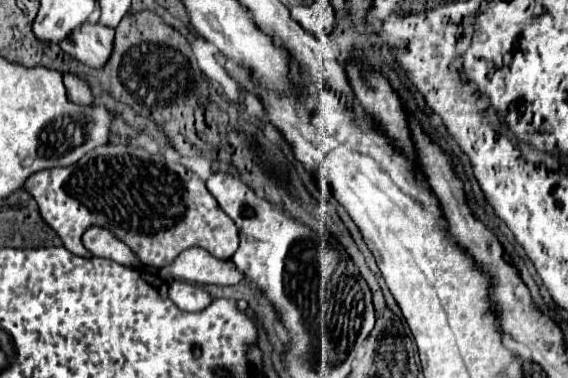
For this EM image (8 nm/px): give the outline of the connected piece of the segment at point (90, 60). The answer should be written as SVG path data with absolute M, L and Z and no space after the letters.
M84 22L68 40L60 42L60 48L78 58L80 62L92 66L92 68L102 68L106 60L112 54L114 46L114 28L102 26L98 22Z

